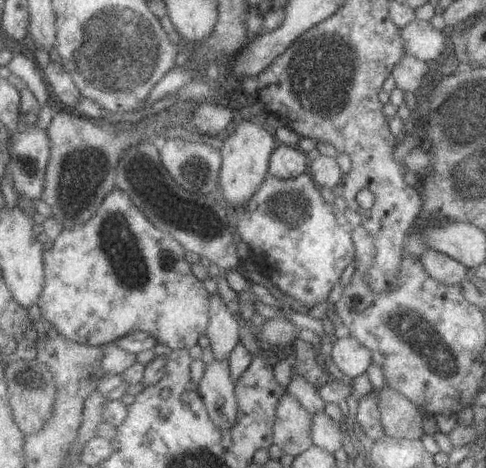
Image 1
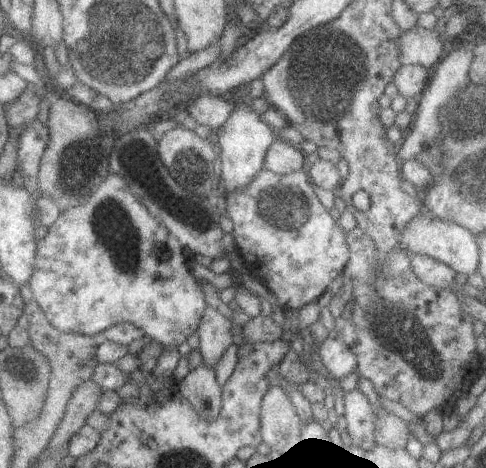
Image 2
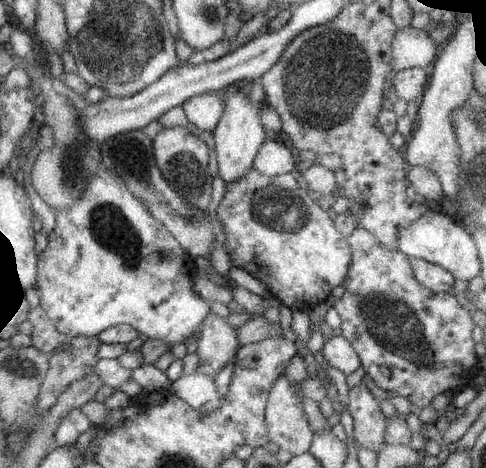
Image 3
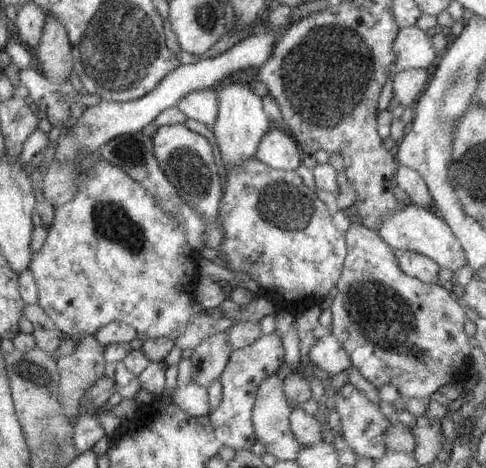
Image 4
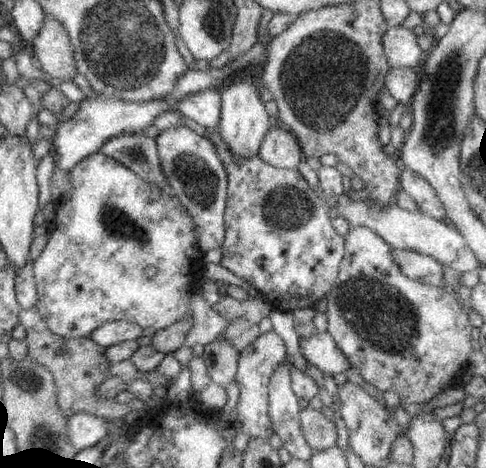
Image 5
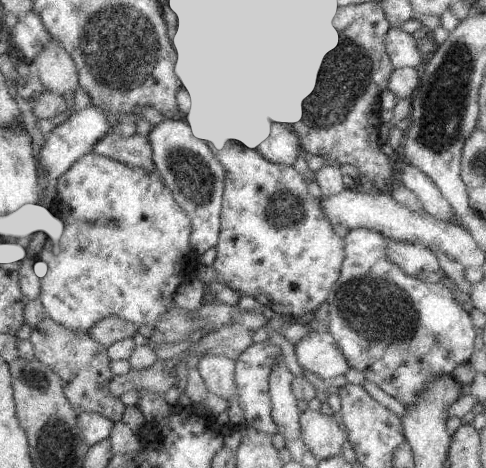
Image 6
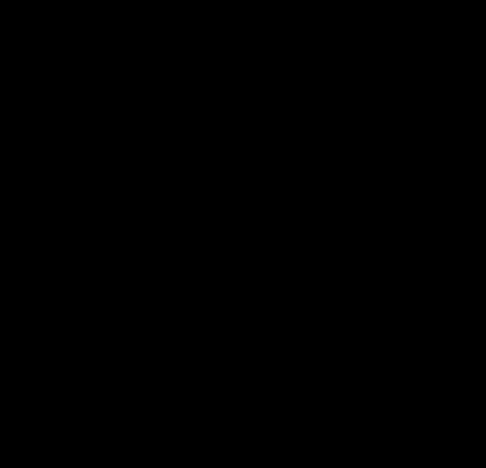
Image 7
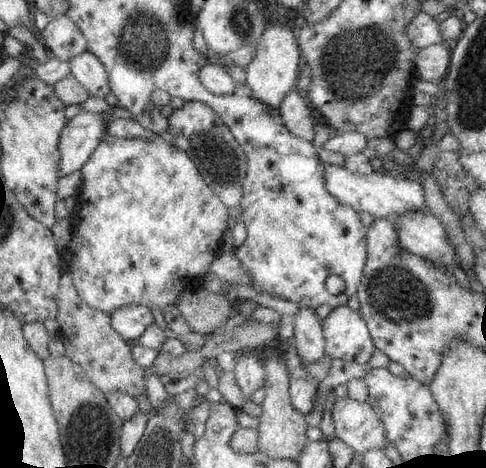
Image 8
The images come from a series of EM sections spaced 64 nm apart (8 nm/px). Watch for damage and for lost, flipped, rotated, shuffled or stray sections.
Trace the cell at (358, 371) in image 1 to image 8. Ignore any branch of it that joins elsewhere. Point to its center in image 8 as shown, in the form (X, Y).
(349, 338)

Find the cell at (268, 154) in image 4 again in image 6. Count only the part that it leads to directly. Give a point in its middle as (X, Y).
(279, 142)

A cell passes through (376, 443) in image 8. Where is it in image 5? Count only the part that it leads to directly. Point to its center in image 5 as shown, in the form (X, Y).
(321, 428)

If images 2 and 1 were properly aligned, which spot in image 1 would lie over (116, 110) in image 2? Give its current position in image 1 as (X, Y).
(115, 120)

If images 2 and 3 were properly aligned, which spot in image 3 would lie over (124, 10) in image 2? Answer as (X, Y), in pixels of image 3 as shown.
(124, 4)

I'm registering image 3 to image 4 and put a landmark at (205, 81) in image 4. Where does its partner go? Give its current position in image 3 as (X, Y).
(208, 82)

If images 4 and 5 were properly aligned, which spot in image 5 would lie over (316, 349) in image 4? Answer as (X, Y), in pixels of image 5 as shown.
(316, 347)

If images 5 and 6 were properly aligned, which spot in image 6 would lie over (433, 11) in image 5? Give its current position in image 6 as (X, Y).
(438, 15)

